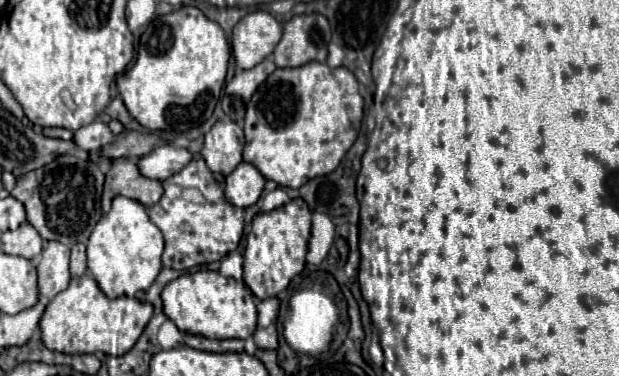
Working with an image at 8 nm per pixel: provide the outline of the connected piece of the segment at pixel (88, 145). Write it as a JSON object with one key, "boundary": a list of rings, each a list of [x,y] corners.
{"boundary":[[[93,121],[93,123],[77,129],[73,133],[73,141],[77,147],[85,149],[87,153],[93,153],[93,151],[101,149],[103,145],[107,145],[109,141],[113,141],[113,133],[105,123]]]}

